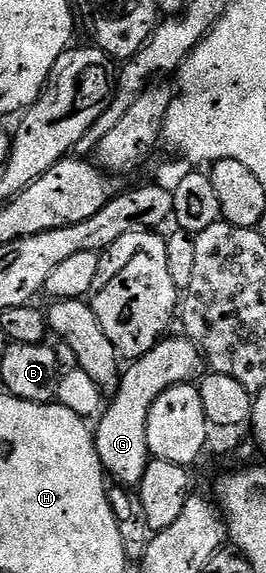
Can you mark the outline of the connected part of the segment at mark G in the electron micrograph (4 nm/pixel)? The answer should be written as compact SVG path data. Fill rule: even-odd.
M185 336L170 337L163 337L162 341L157 342L144 356L133 359L127 365L130 366L127 370L125 367L124 373L118 380L118 391L105 403L104 409L97 419L98 426L96 422L93 427L96 452L102 461L103 470L113 481L115 478L116 481L123 482L130 488L137 487L138 481L144 476L144 468L148 468L152 457L148 448L148 412L152 412L152 404L156 404L158 397L164 392L168 392L168 388L193 383L204 370L202 351L189 338Z

